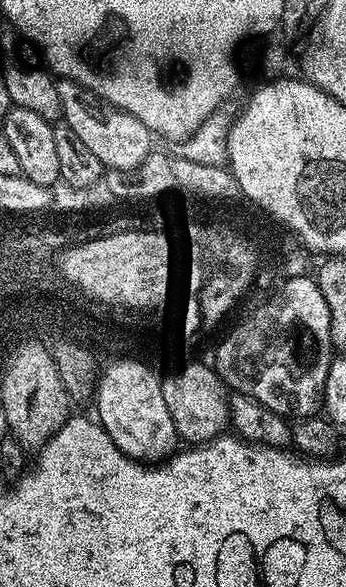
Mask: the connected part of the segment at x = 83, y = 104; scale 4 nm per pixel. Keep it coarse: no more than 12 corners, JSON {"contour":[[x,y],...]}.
{"contour":[[58,80],[64,124],[106,170],[136,168],[151,134],[74,81]]}

